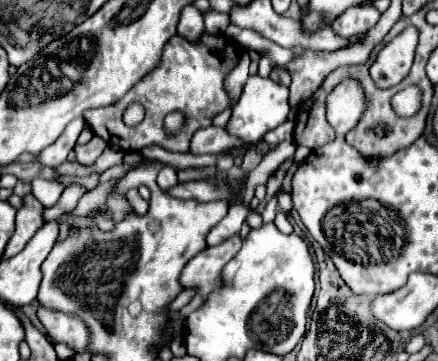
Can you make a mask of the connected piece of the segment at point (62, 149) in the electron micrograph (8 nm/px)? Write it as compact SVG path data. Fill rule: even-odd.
M74 119L66 129L64 133L60 135L60 139L56 139L56 143L48 145L48 149L44 149L42 153L38 155L20 155L18 161L22 163L42 163L42 165L48 165L48 167L58 167L60 163L66 161L70 149L76 145L76 139L80 135L80 131L84 129L84 121L82 119Z

